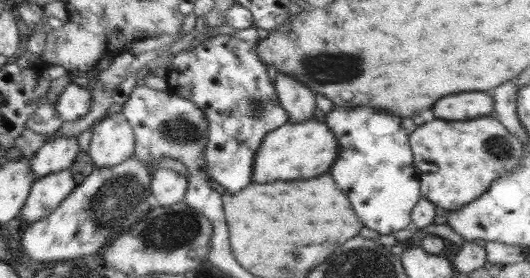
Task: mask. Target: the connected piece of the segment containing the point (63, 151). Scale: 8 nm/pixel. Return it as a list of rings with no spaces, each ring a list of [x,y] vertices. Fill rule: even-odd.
[[[44,135],[45,143],[30,159],[31,171],[36,178],[70,169],[78,157],[79,143],[77,137]]]

